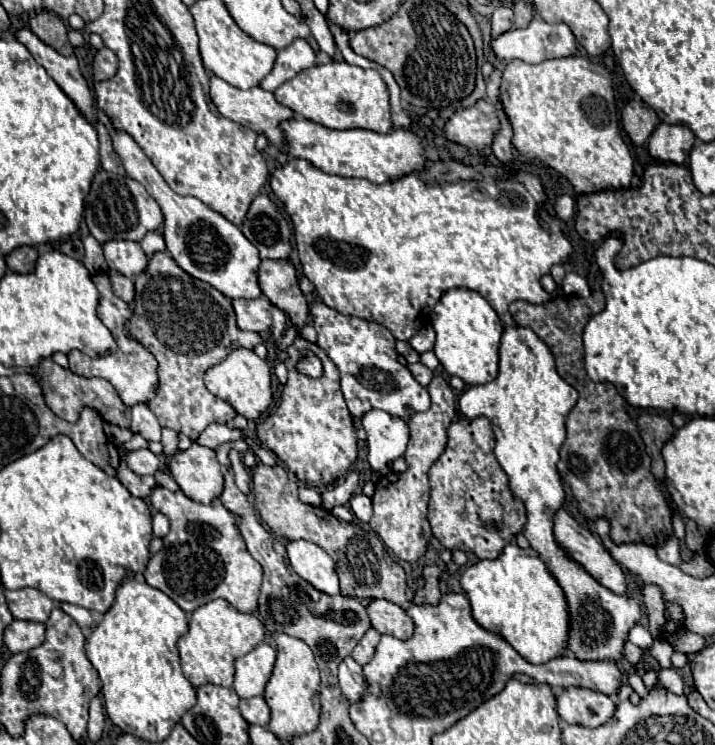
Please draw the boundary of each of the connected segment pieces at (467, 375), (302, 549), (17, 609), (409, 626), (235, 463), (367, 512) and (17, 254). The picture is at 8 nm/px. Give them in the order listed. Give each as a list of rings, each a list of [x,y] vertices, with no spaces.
[[[451,289],[447,291],[439,303],[433,309],[431,315],[431,323],[433,329],[437,333],[435,339],[435,355],[441,361],[441,365],[445,367],[445,371],[449,375],[457,375],[461,377],[467,385],[481,385],[481,383],[489,383],[497,377],[499,371],[499,339],[501,339],[501,331],[503,331],[503,323],[497,317],[497,313],[493,311],[493,307],[477,293],[471,289]]]
[[[299,539],[299,541],[287,541],[287,555],[291,561],[293,571],[309,581],[315,589],[337,595],[339,593],[339,577],[335,571],[333,559],[315,543]]]
[[[31,587],[17,589],[17,591],[5,589],[5,597],[7,597],[9,611],[13,613],[15,619],[45,623],[53,609],[53,601],[39,589],[31,589]]]
[[[373,599],[367,605],[367,615],[371,627],[379,633],[387,633],[397,639],[409,639],[413,635],[413,621],[399,605],[387,599]]]
[[[232,450],[229,453],[229,459],[234,471],[235,484],[239,487],[240,491],[247,495],[250,491],[250,476],[248,475],[247,470],[245,470],[241,455],[237,451]]]
[[[355,495],[349,503],[351,503],[351,509],[353,509],[353,513],[357,515],[359,521],[367,523],[371,519],[373,509],[371,509],[371,499],[367,495]]]
[[[23,245],[23,247],[17,247],[13,249],[5,261],[7,261],[7,267],[15,273],[31,273],[35,269],[35,259],[37,259],[37,249],[35,247],[29,247],[29,245]]]

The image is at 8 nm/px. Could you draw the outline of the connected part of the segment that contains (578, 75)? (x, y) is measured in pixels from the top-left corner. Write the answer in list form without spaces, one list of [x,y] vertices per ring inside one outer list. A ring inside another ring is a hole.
[[[579,55],[539,65],[515,59],[503,71],[501,103],[513,127],[513,147],[565,175],[577,193],[629,187],[633,157],[619,135],[612,81],[603,65]]]

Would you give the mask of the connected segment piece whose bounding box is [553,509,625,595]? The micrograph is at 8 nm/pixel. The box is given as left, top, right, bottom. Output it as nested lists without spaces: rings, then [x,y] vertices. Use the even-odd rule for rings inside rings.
[[[559,509],[553,517],[553,533],[555,533],[555,539],[557,539],[557,545],[569,555],[569,559],[573,559],[575,563],[579,563],[593,579],[597,579],[603,587],[607,587],[609,591],[621,595],[625,593],[625,575],[623,575],[623,569],[611,559],[609,551],[601,545],[599,539],[593,537],[593,533],[589,531],[587,525],[579,525],[565,509]]]

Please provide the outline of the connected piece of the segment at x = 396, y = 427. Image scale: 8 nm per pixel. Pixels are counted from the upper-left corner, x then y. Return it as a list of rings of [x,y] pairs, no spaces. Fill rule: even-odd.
[[[371,409],[361,421],[367,431],[367,461],[379,479],[381,475],[391,473],[391,463],[395,459],[403,457],[409,443],[409,427],[403,419],[381,409]]]

